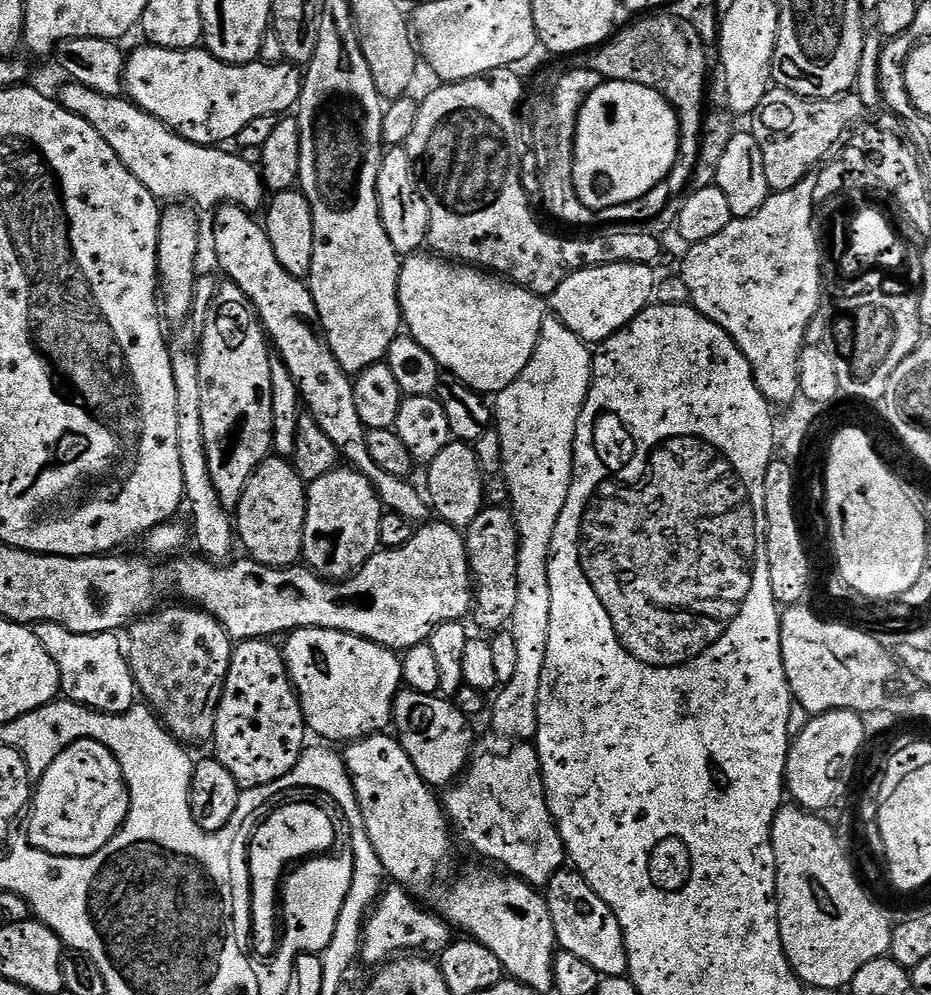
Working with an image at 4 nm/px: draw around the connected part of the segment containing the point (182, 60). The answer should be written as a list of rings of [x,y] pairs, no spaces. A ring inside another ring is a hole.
[[[200,46],[188,48],[184,52],[143,47],[129,51],[124,62],[127,99],[158,118],[184,140],[195,144],[224,146],[235,141],[242,126],[254,122],[254,118],[279,117],[291,113],[288,111],[297,107],[302,72],[299,67],[287,62],[253,62],[233,66],[217,60],[211,52]]]

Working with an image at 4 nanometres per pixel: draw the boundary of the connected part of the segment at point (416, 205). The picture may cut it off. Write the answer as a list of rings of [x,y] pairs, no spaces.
[[[392,146],[385,151],[384,161],[378,170],[376,197],[382,226],[394,250],[404,258],[419,253],[428,243],[430,210],[426,206],[426,198],[420,193],[420,183],[416,181],[416,171],[407,147]]]

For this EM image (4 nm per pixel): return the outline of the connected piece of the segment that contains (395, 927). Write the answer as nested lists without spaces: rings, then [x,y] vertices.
[[[388,887],[381,891],[379,900],[365,919],[359,959],[373,966],[379,966],[393,959],[397,954],[408,954],[413,950],[419,950],[424,954],[443,952],[454,939],[453,929],[435,912],[417,903],[405,888]]]

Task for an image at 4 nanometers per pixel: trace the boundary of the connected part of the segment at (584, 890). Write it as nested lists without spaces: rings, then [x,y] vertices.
[[[561,870],[553,874],[546,885],[546,899],[550,918],[554,922],[556,943],[563,951],[582,958],[582,962],[590,962],[590,966],[594,966],[601,977],[623,976],[627,973],[628,955],[622,926],[618,926],[618,918],[614,918],[610,906],[606,906],[606,902],[594,894],[579,872]]]

